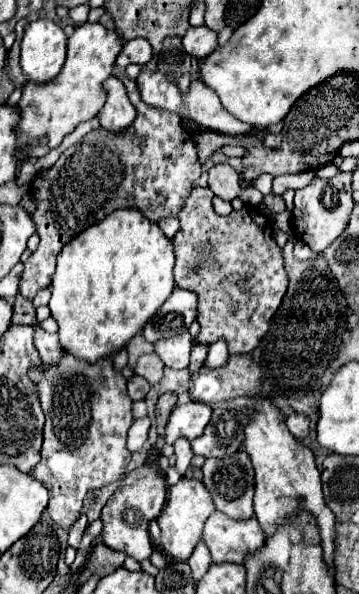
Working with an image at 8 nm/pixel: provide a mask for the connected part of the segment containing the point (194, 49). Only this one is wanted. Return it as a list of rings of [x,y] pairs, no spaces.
[[[207,26],[189,28],[189,32],[183,36],[185,52],[191,56],[197,56],[199,60],[211,54],[217,46],[219,46],[219,34]]]

